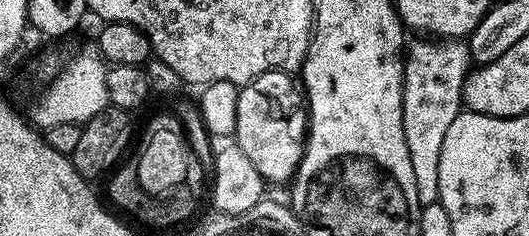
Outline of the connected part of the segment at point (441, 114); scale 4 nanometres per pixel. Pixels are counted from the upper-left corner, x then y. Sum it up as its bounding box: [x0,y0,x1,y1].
[402,39,472,207]

